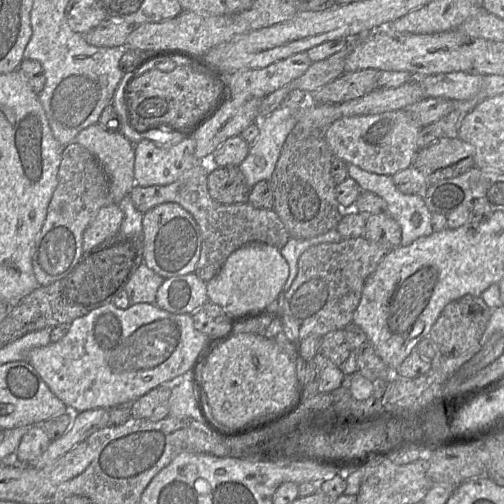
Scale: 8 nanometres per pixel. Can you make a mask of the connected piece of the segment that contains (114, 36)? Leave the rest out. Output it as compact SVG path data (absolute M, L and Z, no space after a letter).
M106 19L83 36L88 44L96 47L124 46L135 27L123 20Z

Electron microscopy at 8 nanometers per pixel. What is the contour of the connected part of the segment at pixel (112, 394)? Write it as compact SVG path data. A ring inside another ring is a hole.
M106 304L94 309L86 315L74 319L68 326L67 333L59 341L50 343L46 346L33 348L27 355L26 361L29 362L39 373L50 390L67 406L78 412L92 410L96 408L110 409L124 403L133 403L135 400L149 392L162 383L185 374L194 368L199 358L207 351L213 335L205 335L194 327L191 314L172 314L157 307L155 304L134 304L126 309L120 309L114 304Z

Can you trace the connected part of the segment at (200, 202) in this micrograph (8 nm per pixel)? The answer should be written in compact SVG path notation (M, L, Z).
M209 160L202 161L201 165L186 171L171 184L149 187L135 185L129 194L135 208L142 214L163 203L176 203L192 215L201 233L201 251L194 272L204 282L209 282L226 259L244 245L262 242L281 250L290 239L284 223L273 209L259 209L249 202L222 204L215 201L208 192L208 174Z

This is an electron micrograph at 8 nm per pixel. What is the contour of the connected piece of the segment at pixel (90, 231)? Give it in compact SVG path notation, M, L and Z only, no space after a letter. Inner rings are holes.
M117 204L102 207L83 233L82 249L86 253L120 231L123 212Z

